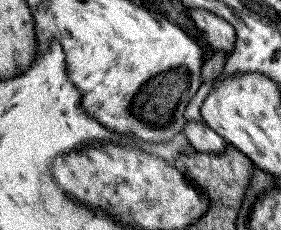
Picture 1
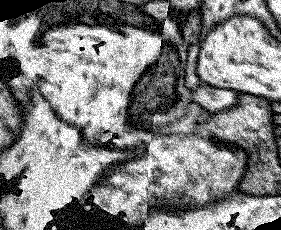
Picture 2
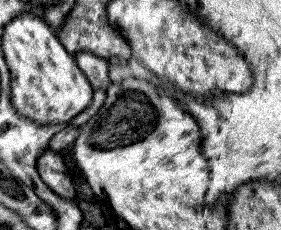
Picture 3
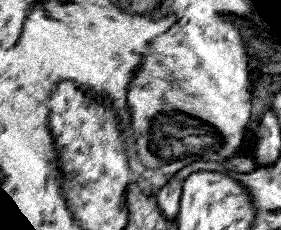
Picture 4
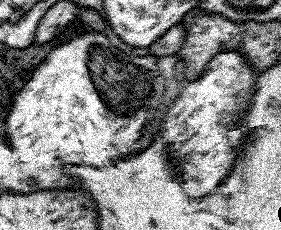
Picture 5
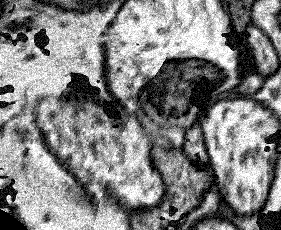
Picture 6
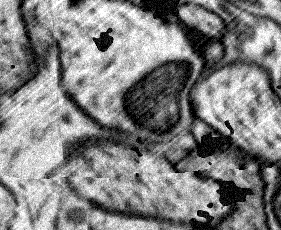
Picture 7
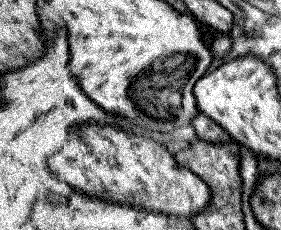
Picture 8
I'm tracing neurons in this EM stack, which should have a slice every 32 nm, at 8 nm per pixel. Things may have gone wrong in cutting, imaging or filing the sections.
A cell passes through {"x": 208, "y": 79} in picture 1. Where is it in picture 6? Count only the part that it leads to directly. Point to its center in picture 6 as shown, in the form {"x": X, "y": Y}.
{"x": 251, "y": 84}

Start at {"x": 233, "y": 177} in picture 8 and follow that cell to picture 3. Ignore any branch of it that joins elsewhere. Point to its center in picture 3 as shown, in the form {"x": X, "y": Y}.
{"x": 86, "y": 26}

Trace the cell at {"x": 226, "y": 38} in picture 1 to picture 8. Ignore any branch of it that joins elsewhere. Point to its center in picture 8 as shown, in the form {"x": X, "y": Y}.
{"x": 206, "y": 11}

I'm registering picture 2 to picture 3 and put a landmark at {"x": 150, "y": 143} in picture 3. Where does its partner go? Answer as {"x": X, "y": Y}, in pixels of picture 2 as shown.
{"x": 118, "y": 98}

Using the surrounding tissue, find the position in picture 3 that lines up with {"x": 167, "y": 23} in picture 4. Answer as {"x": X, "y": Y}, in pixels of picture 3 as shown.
{"x": 209, "y": 201}

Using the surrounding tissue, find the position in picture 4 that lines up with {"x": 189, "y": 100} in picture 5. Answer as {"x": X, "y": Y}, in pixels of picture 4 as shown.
{"x": 117, "y": 168}

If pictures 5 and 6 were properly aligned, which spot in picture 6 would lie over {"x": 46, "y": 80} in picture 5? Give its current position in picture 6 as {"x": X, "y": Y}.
{"x": 211, "y": 20}

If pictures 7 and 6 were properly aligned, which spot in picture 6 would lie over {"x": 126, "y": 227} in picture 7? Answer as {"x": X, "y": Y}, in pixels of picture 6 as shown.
{"x": 53, "y": 173}

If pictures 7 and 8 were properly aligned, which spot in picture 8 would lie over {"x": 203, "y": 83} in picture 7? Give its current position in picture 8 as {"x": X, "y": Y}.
{"x": 209, "y": 78}

